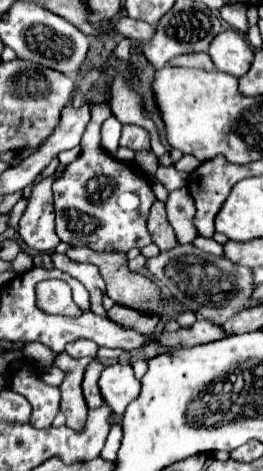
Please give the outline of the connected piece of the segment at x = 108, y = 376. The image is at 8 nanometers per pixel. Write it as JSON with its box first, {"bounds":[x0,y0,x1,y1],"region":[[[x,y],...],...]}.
{"bounds":[99,364,141,418],"region":[[[113,364],[107,366],[99,378],[99,388],[105,402],[121,418],[125,408],[139,396],[141,382],[135,378],[131,366]]]}

